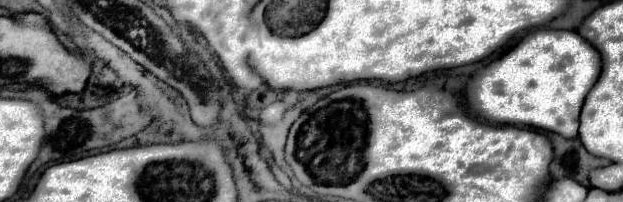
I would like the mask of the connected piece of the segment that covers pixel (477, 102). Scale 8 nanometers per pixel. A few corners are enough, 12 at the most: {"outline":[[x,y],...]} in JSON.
{"outline":[[534,29],[472,73],[484,121],[574,139],[598,51]]}

